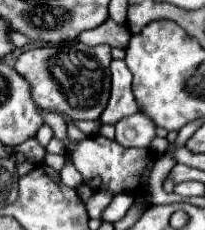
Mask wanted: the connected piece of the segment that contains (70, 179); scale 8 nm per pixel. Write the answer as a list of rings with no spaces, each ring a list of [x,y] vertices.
[[[67,159],[65,166],[61,168],[60,178],[69,186],[69,188],[77,188],[81,184],[81,178],[79,178],[79,172],[75,170],[75,166]]]

